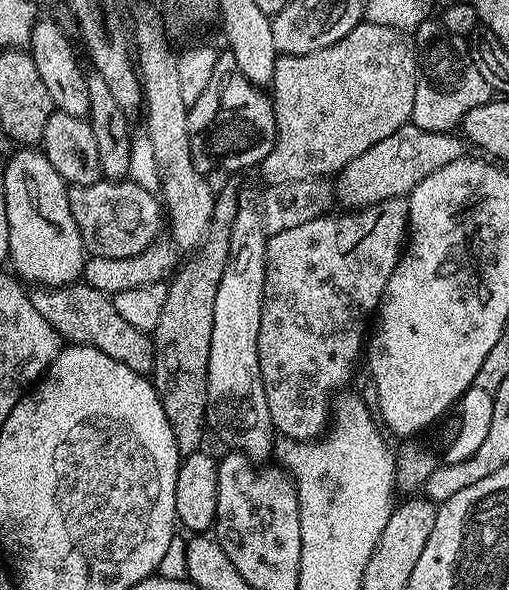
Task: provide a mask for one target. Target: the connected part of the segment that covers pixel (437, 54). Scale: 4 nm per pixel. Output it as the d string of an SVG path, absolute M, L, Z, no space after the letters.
M435 18L421 22L414 29L413 43L419 55L419 81L413 98L410 123L430 132L451 132L462 125L465 114L473 106L481 106L492 99L493 90L471 57L471 45L464 37L449 34Z

